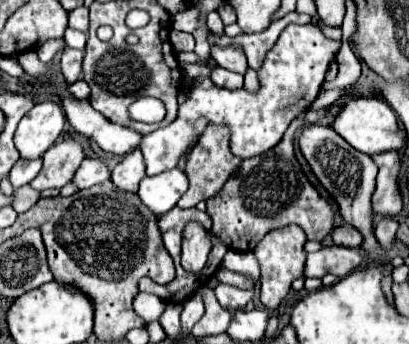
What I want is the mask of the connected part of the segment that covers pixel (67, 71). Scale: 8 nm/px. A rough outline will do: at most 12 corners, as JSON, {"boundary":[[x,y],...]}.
{"boundary":[[66,47],[60,69],[66,83],[82,79],[82,51]]}

